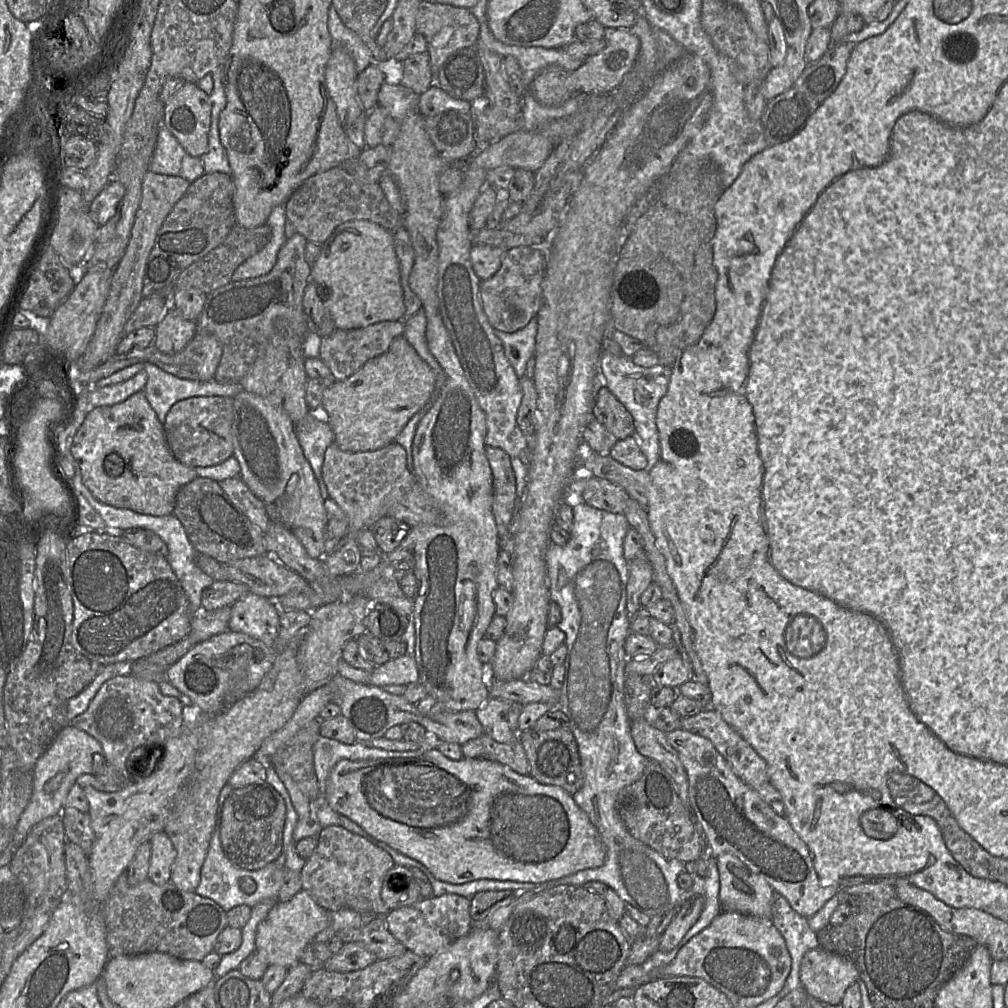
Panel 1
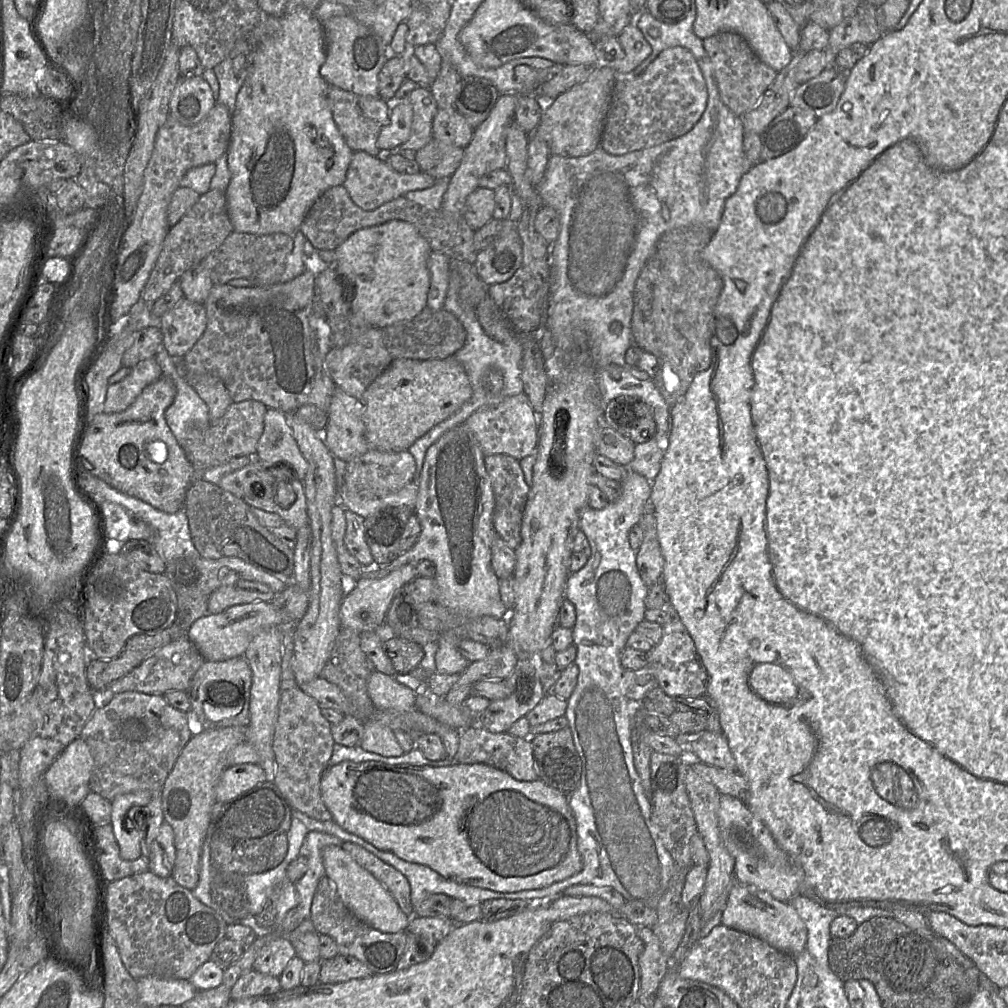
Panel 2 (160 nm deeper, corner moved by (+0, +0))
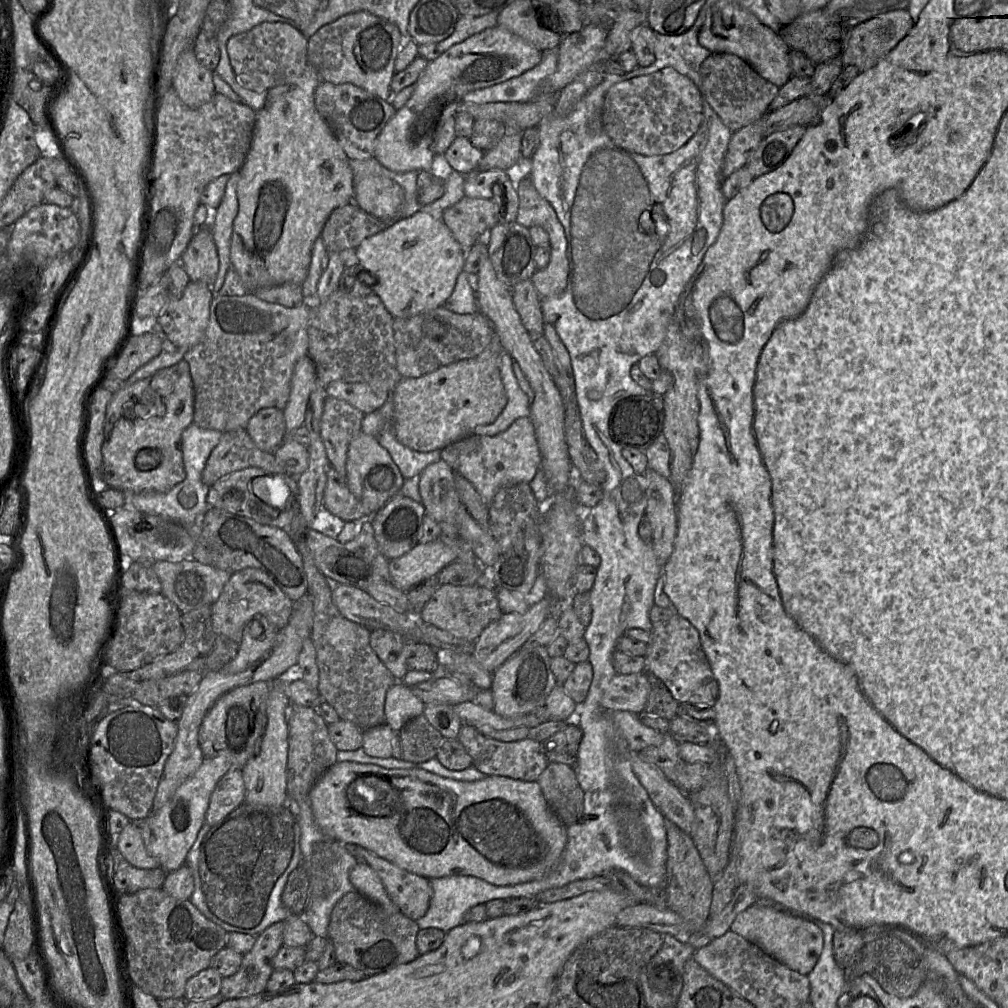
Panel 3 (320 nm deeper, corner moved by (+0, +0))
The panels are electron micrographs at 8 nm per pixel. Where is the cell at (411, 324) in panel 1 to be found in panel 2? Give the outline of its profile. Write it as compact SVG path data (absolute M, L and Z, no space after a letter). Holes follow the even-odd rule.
M457 269L450 272L449 287L445 298L443 310L453 313L463 324L467 337L464 346L453 356L465 368L471 382L473 394L471 398L449 419L436 425L422 437L418 438L409 448L416 463L416 472L413 481L419 483L427 449L435 443L447 430L464 424L467 419L479 408L490 407L500 403L504 398L523 393L522 366L523 366L523 345L519 337L511 342L501 343L490 338L483 330L476 309L463 305L459 298L459 291L462 285L462 278ZM489 368L497 368L503 376L503 389L500 393L488 392L485 388L485 373Z

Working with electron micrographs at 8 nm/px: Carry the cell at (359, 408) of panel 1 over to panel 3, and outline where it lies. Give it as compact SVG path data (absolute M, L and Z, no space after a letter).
M497 334L491 344L477 357L460 360L418 378L402 378L389 399L393 401L391 429L403 445L419 452L441 450L474 433L476 427L494 422L507 404L507 396L501 379L498 356L504 349Z

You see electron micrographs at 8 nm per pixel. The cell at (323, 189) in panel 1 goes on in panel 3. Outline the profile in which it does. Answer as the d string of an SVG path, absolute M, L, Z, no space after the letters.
M350 202L332 211L320 234L328 253L341 252L349 248L356 248L360 243L374 234L377 234L389 225L385 221L363 211L355 203Z

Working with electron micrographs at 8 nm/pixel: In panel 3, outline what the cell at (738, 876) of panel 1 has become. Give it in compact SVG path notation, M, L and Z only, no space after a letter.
M755 903L737 915L737 917L735 918L735 920L733 921L733 923L730 927L730 930L741 935L742 937L751 941L752 943L756 944L764 952L766 952L768 955L772 956L773 958L775 958L776 960L778 960L782 964L786 965L790 969L808 976L809 973L813 970L813 968L817 964L819 957L822 953L824 938L823 938L822 930L817 925L815 925L815 923L812 923L811 921L807 920L804 917L799 916L798 914L803 914L803 913L794 913L794 912L789 912L789 911L777 910L777 909L774 909L772 907L761 906L761 905L758 905Z

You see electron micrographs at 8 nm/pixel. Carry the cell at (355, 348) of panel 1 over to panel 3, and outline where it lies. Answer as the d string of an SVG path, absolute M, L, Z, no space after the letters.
M336 380L329 383L325 390L328 396L348 402L363 414L378 410L390 397L386 390L364 382Z

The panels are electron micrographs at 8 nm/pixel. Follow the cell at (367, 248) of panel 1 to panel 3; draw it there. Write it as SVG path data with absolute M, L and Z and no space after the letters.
M418 211L411 217L392 222L383 231L364 239L355 248L359 265L371 273L376 283L371 287L394 318L409 318L442 307L455 287L456 279L465 265L466 251L456 240L444 221L429 213Z

